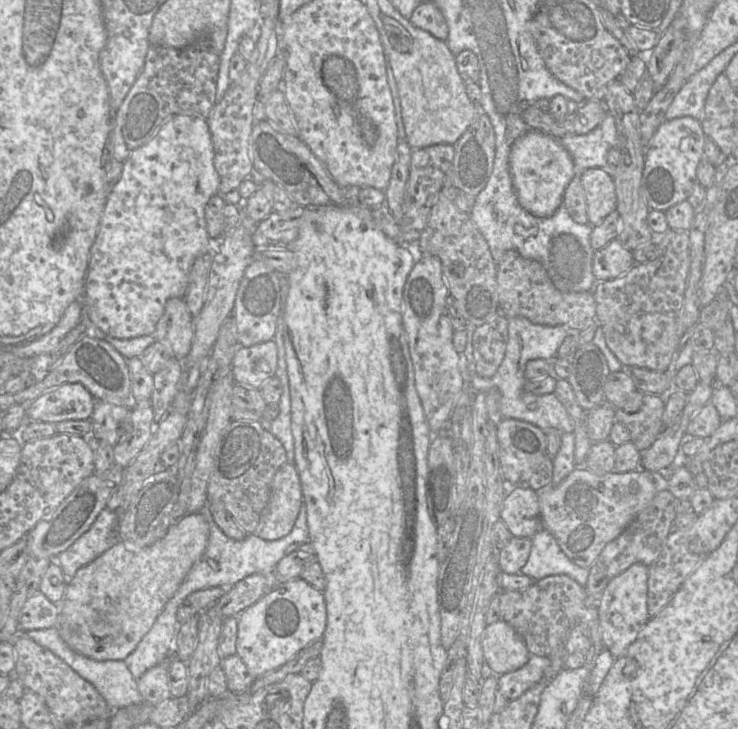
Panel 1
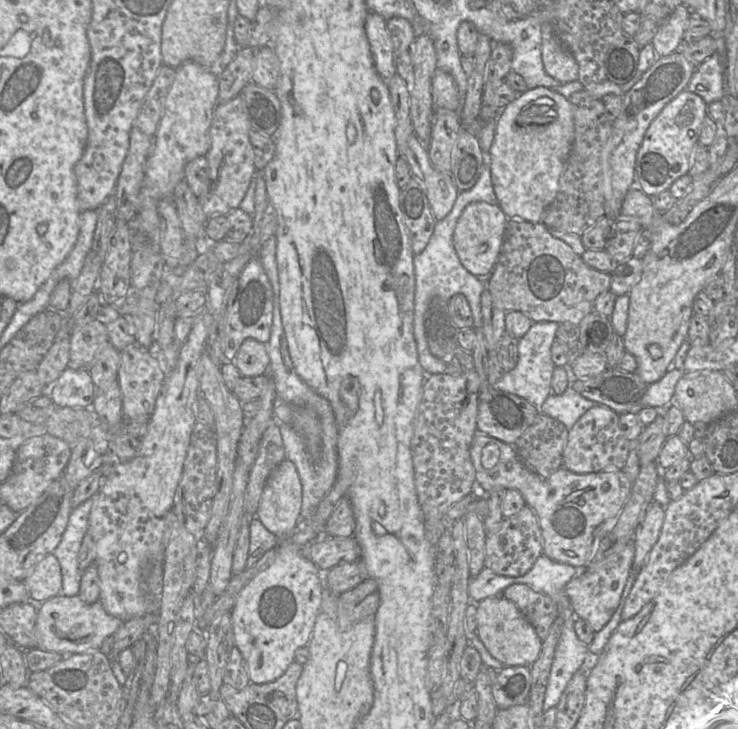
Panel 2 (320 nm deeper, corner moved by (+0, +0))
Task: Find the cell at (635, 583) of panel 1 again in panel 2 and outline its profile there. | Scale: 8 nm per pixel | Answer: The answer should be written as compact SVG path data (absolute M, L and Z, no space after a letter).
M653 502L643 521L638 526L633 539L635 555L632 564L632 575L637 575L647 560L647 557L657 542L664 523L665 508Z

